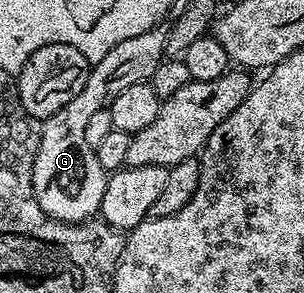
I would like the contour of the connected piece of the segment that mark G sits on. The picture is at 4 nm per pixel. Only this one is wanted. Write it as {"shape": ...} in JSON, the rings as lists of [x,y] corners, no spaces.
{"shape":[[[161,27],[149,29],[143,35],[135,35],[135,39],[123,39],[123,43],[111,47],[111,51],[90,68],[83,91],[79,91],[67,107],[59,107],[55,115],[40,122],[33,164],[33,200],[46,218],[62,223],[84,223],[100,210],[109,179],[94,146],[87,143],[85,128],[91,115],[106,108],[119,91],[135,83],[151,81],[155,69],[166,60],[165,34],[166,30]]]}

